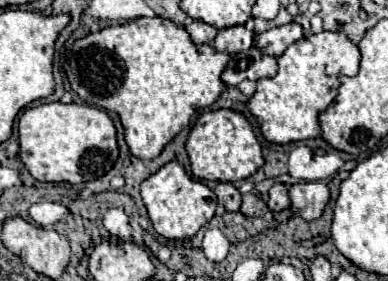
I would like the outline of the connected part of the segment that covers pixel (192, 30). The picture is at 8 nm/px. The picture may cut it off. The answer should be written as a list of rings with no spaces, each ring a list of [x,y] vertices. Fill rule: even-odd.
[[[192,20],[190,24],[186,24],[186,30],[194,44],[212,44],[218,34],[218,30],[214,26],[200,22],[200,20]]]

